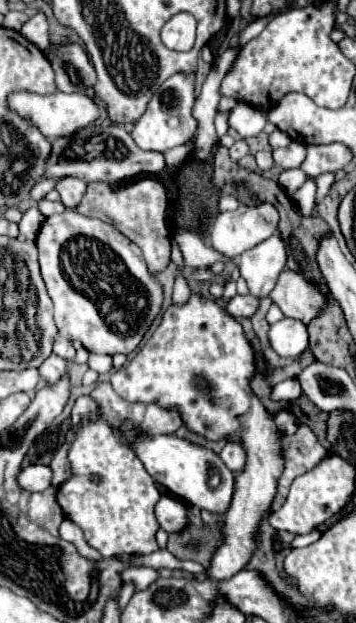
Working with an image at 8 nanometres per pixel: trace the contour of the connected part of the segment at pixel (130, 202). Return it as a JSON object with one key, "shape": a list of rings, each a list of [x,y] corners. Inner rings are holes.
{"shape":[[[136,181],[122,189],[110,189],[106,183],[88,183],[86,195],[78,203],[76,211],[86,217],[98,217],[112,223],[120,233],[124,233],[132,243],[136,243],[146,259],[148,271],[152,275],[164,271],[170,265],[170,233],[166,229],[166,191],[160,181]]]}

